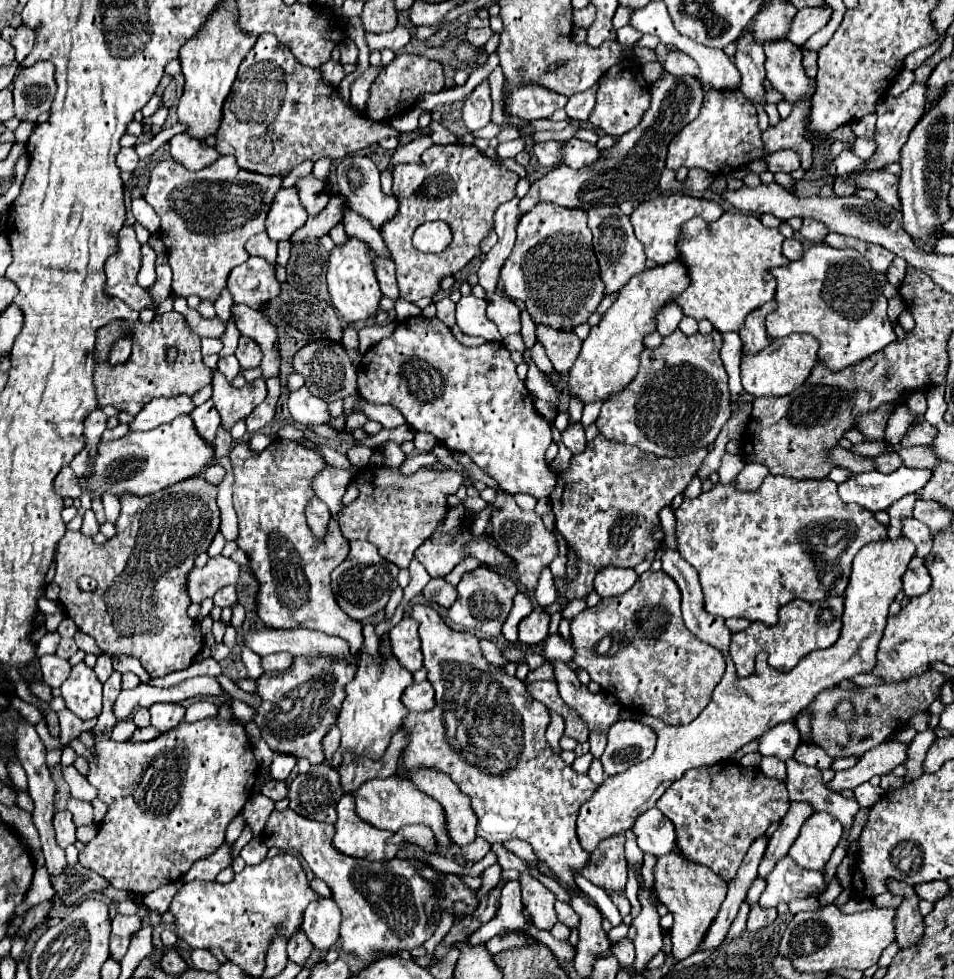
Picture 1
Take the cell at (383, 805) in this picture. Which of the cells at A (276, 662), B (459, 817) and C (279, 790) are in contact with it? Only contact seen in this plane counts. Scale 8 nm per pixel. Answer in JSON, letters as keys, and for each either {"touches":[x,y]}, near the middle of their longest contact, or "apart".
{"A":"apart","B":{"touches":[434,800]},"C":"apart"}

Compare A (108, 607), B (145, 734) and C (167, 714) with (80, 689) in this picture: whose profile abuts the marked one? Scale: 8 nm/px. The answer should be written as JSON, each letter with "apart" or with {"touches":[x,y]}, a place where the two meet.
{"A":"apart","B":"apart","C":"apart"}

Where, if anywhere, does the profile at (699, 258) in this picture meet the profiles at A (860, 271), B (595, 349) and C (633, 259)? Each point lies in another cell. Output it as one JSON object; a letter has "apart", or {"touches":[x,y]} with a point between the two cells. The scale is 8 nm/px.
{"A":{"touches":[774,277]},"B":{"touches":[688,278]},"C":"apart"}

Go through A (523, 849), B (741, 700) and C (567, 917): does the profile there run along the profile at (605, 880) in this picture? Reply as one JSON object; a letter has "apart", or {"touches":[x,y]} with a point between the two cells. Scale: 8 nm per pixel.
{"A":"apart","B":{"touches":[606,839]},"C":"apart"}

